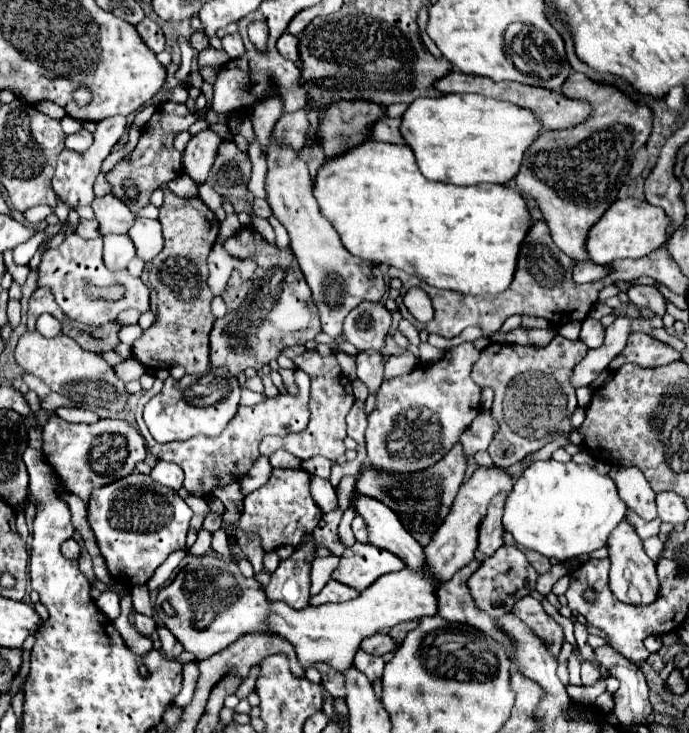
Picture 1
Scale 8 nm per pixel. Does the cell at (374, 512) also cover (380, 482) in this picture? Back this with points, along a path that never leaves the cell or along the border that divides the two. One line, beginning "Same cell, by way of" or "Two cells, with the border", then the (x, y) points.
Two cells, with the border (356, 491), (359, 491), (362, 495), (378, 499), (379, 502), (390, 507), (398, 516), (406, 531), (409, 531), (410, 535), (423, 548)

